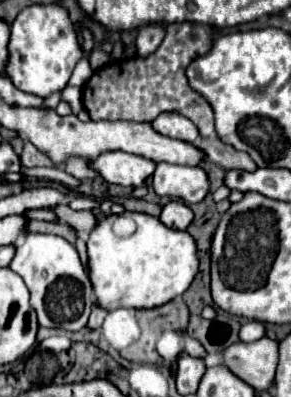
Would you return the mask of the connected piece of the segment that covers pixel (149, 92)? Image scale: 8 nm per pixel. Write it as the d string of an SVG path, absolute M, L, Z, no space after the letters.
M173 23L167 25L165 39L159 49L147 59L133 57L119 59L111 65L101 67L93 73L93 77L83 87L83 107L93 121L109 119L109 121L153 121L161 111L181 113L191 119L199 129L201 137L215 135L215 117L211 105L197 91L189 87L189 79L185 75L187 67L193 59L199 59L211 51L213 43L205 25L197 23Z

